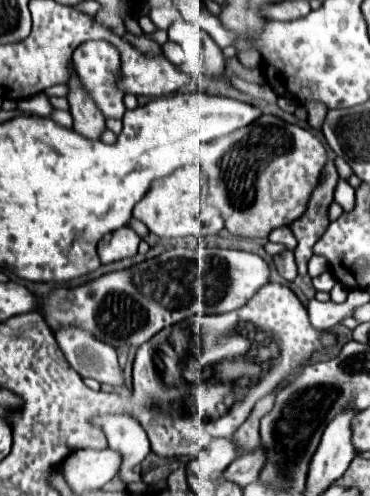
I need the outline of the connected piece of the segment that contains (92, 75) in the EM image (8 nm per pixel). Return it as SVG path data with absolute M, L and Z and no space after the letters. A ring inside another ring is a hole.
M84 42L78 46L78 50L72 56L74 66L78 76L82 78L82 84L90 90L90 96L94 98L96 106L102 110L102 114L106 118L122 118L122 114L126 112L124 106L124 96L126 92L118 86L118 78L120 78L120 52L116 52L116 48L110 42Z

